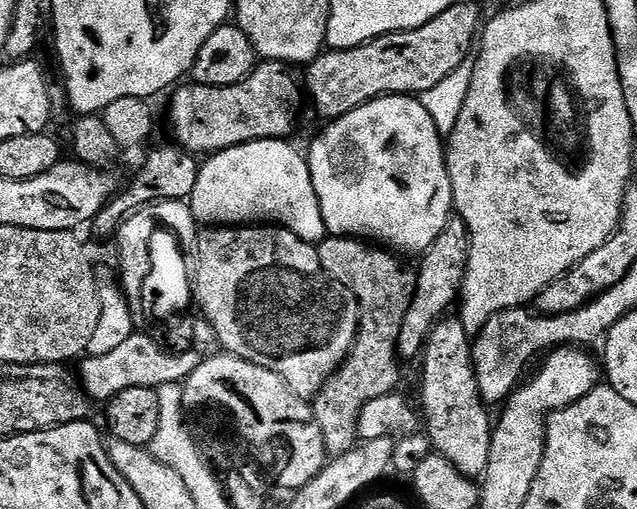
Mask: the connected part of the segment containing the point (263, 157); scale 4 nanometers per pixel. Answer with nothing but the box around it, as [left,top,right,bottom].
[190,140,326,245]

